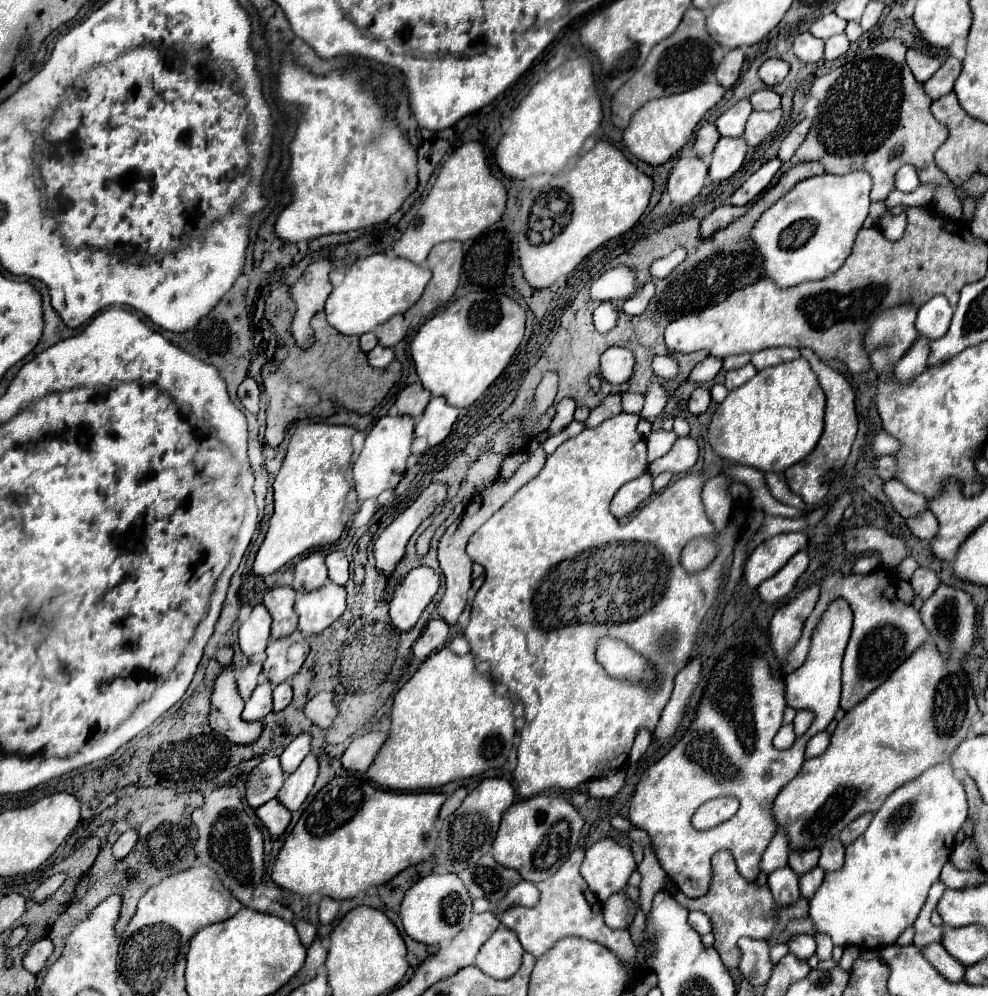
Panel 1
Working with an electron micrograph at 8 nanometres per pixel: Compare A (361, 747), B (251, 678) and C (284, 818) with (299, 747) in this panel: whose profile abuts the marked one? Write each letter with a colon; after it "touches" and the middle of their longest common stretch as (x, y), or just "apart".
A: apart
B: apart
C: apart

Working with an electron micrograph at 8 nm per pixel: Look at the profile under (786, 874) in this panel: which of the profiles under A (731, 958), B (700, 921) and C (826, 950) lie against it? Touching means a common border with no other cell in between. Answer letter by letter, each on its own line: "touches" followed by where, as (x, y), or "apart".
A: touches (772, 895)
B: apart
C: apart

